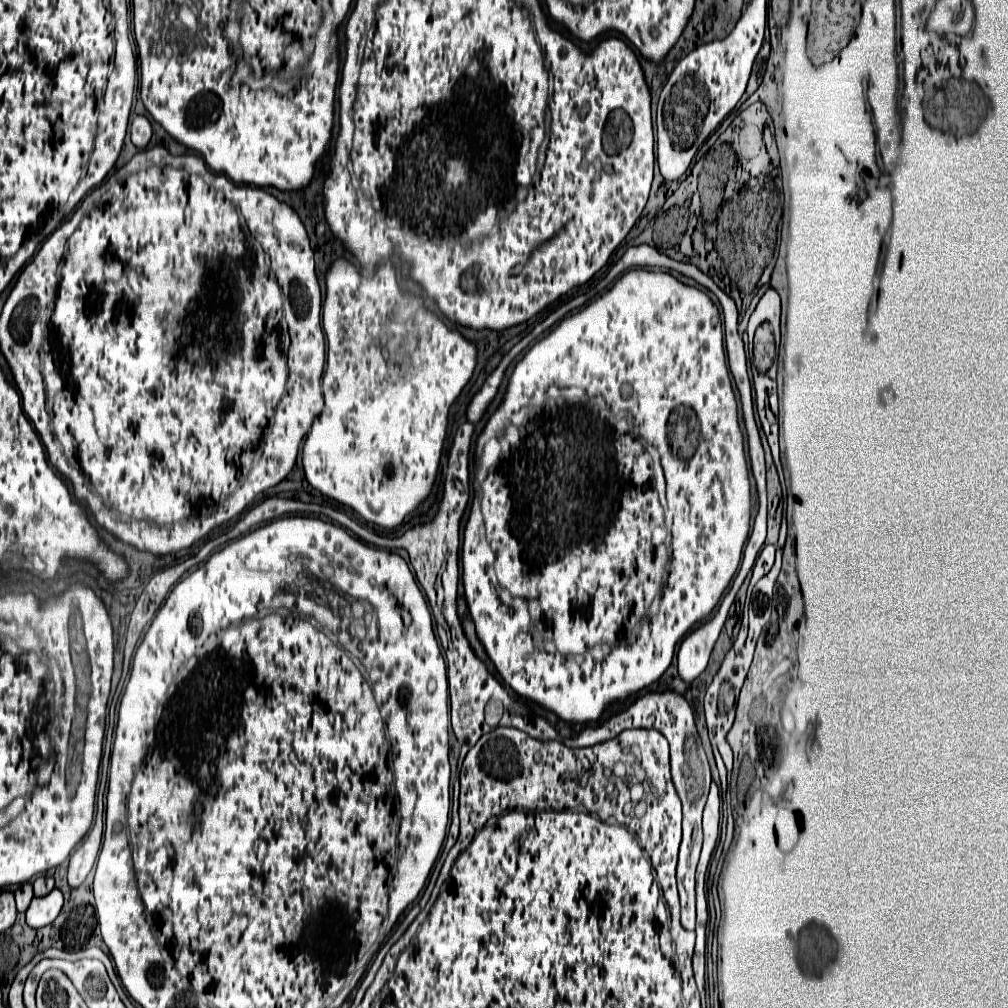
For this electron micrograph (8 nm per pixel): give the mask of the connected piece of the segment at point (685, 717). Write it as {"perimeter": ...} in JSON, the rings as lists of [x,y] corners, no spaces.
{"perimeter":[[[675,690],[665,692],[647,692],[639,696],[633,704],[629,704],[625,710],[615,712],[601,724],[585,726],[574,738],[564,738],[563,743],[569,748],[584,748],[601,744],[603,740],[611,740],[617,734],[621,734],[627,728],[655,728],[659,730],[671,746],[671,774],[675,790],[683,802],[683,842],[679,850],[679,864],[677,864],[677,884],[679,884],[679,896],[681,896],[681,926],[685,930],[695,930],[695,868],[701,852],[701,814],[705,806],[705,794],[709,794],[709,782],[711,772],[707,764],[707,756],[701,748],[701,738],[695,726],[695,714],[691,704],[677,694]]]}

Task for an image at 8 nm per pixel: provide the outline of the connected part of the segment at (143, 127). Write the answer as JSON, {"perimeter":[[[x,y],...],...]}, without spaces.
{"perimeter":[[[137,116],[131,124],[131,142],[139,150],[143,150],[149,144],[149,140],[151,140],[151,124],[145,116]]]}

